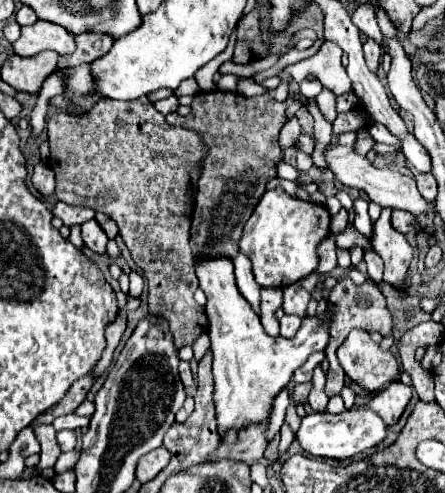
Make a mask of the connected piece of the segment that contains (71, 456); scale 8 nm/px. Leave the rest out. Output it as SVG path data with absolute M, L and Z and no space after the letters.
M77 450L63 452L63 454L57 458L57 462L55 462L55 466L53 466L53 472L55 472L55 474L67 472L67 470L71 470L71 468L75 466L77 460L79 460L79 452L77 452Z

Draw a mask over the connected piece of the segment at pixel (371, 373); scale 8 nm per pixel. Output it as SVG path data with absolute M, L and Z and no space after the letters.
M353 330L337 348L337 358L345 374L369 392L375 392L397 378L395 356L391 352L381 352L367 330Z

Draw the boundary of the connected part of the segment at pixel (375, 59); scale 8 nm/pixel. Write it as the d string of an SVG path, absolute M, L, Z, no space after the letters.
M367 38L367 42L363 44L363 50L365 50L365 62L369 66L371 72L377 72L377 68L381 66L381 56L383 56L383 48L379 42Z

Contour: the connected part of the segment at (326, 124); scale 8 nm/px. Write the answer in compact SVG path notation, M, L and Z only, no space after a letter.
M315 98L307 100L305 106L307 106L309 114L311 114L313 120L315 120L315 138L317 138L317 142L329 144L329 142L331 142L331 134L333 134L333 122L329 122L329 120L321 114L321 110L319 110Z

